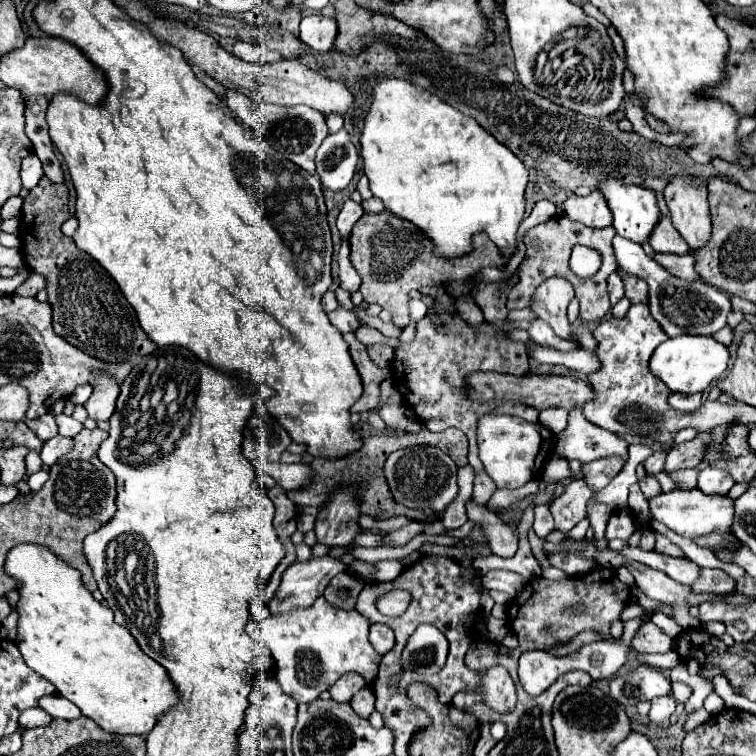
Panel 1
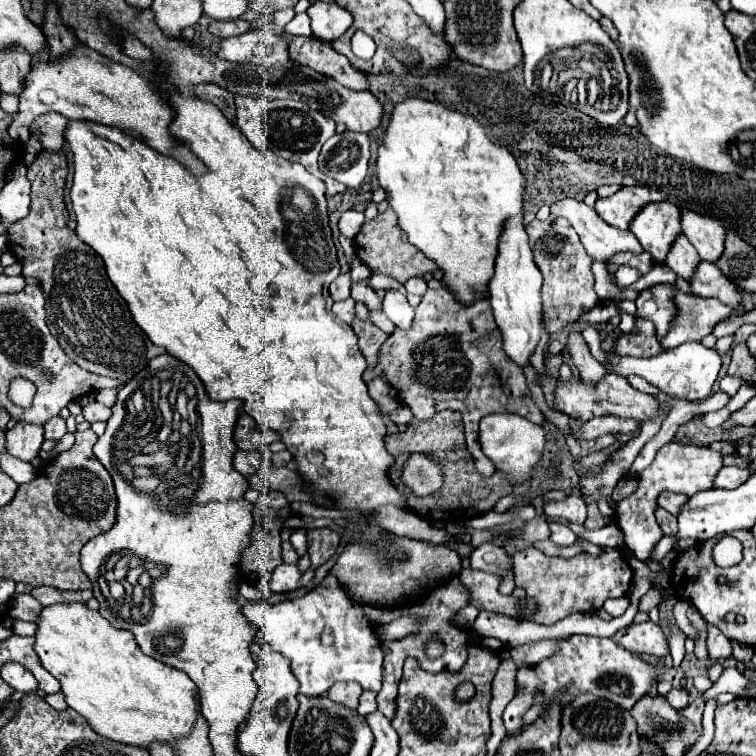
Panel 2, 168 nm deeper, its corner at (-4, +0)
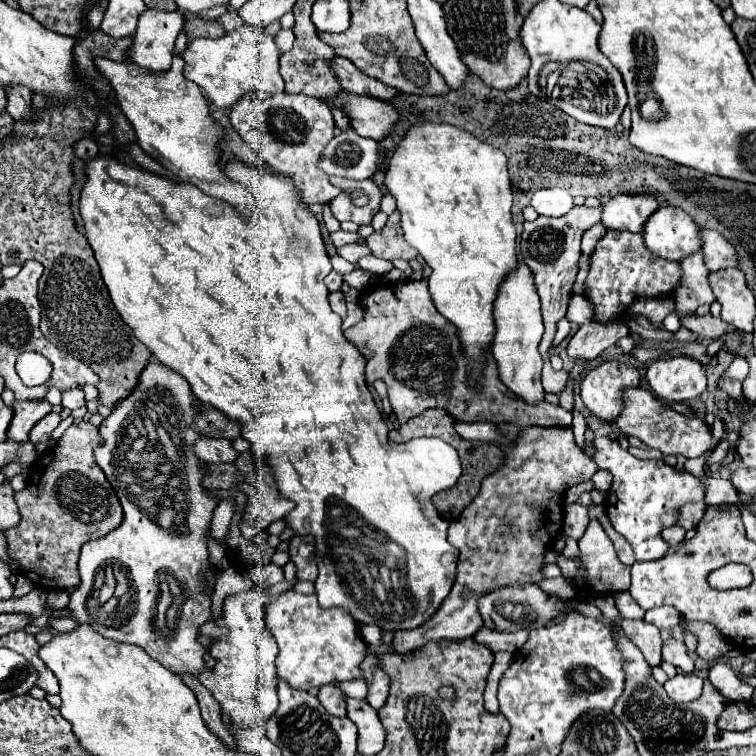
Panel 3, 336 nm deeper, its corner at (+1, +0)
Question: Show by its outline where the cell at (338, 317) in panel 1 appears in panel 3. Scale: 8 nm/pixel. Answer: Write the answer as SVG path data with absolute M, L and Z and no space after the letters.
M341 291L329 293L329 303L331 303L331 309L333 309L339 317L345 317L345 315L347 315L347 309L345 309L345 295L343 295Z

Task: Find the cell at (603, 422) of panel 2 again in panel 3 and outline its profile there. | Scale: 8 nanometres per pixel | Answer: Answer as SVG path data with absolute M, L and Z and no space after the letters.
M521 429L505 453L505 465L499 465L499 471L483 479L475 503L449 525L447 539L461 551L457 579L449 597L431 623L423 623L423 627L411 631L397 631L393 635L393 651L397 655L409 655L429 641L439 643L473 637L483 627L477 611L479 597L501 587L539 583L543 579L543 557L551 549L549 545L561 535L563 495L569 487L589 481L595 471L597 467L591 459L581 459L571 429Z

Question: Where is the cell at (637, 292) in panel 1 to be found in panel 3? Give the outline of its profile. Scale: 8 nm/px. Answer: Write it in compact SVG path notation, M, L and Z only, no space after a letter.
M691 315L691 317L679 317L681 319L681 325L697 335L701 335L699 339L707 339L707 341L713 341L713 339L723 339L727 335L735 335L739 333L737 327L733 327L731 323L725 323L723 319L715 319L713 315L705 315L705 317L697 317L697 315Z

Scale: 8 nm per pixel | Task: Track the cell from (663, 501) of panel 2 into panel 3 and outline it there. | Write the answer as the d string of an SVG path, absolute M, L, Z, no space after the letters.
M687 503L683 511L679 511L679 525L685 529L697 527L697 523L703 519L707 505L705 503Z

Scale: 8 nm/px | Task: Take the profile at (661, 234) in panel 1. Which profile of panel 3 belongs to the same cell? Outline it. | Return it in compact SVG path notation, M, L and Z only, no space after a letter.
M695 253L681 261L683 279L675 289L675 311L679 315L691 315L699 305L715 303L713 289L709 285L709 269L705 267L703 255Z

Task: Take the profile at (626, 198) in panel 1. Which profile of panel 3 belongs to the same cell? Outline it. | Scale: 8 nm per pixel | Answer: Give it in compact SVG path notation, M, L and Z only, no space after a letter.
M659 207L643 229L647 249L653 255L681 261L701 251L701 229L679 207Z

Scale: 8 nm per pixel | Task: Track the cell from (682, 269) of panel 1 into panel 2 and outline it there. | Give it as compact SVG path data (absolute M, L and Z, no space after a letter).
M700 261L692 279L688 281L692 293L704 295L704 297L716 297L722 303L728 303L730 307L736 307L740 311L740 301L742 301L742 291L724 275L720 275L718 267L708 261Z

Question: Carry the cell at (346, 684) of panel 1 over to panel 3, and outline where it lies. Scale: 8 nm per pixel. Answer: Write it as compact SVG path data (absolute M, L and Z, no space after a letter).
M323 685L319 689L317 699L321 701L321 705L327 709L327 713L335 715L335 717L345 717L345 703L343 703L343 691L335 685Z

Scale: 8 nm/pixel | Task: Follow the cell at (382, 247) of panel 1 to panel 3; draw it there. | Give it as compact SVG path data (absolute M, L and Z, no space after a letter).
M399 211L389 215L389 221L383 227L383 231L367 237L367 247L371 249L371 253L375 257L381 257L381 259L405 259L405 261L409 261L409 259L417 257L417 251L403 239Z

